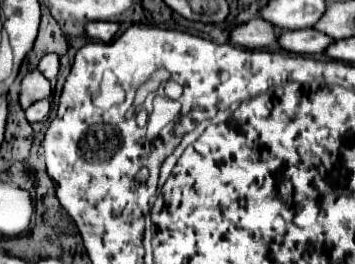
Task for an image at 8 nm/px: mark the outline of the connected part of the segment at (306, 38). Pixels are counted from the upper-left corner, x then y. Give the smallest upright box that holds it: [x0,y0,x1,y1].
[279,28,335,54]

